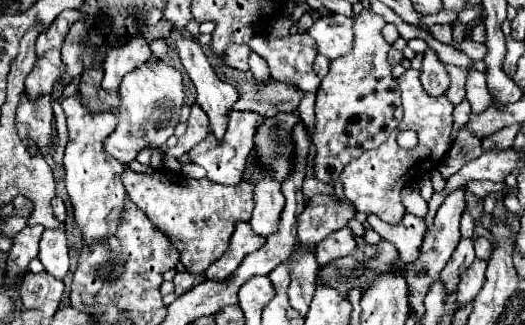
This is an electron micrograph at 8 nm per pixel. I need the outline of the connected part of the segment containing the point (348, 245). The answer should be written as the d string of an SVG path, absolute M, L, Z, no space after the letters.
M346 226L336 234L330 234L328 238L324 238L324 242L316 244L316 260L320 266L324 266L336 258L352 254L354 248L356 248L356 238L352 230Z

